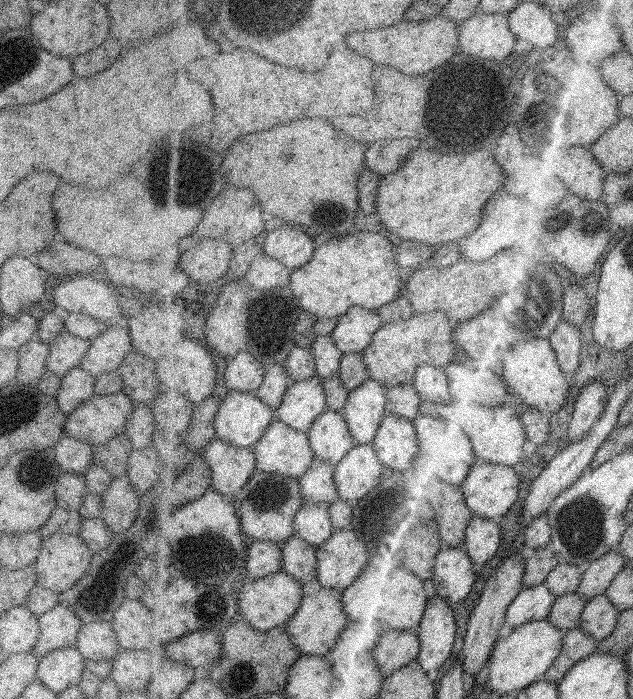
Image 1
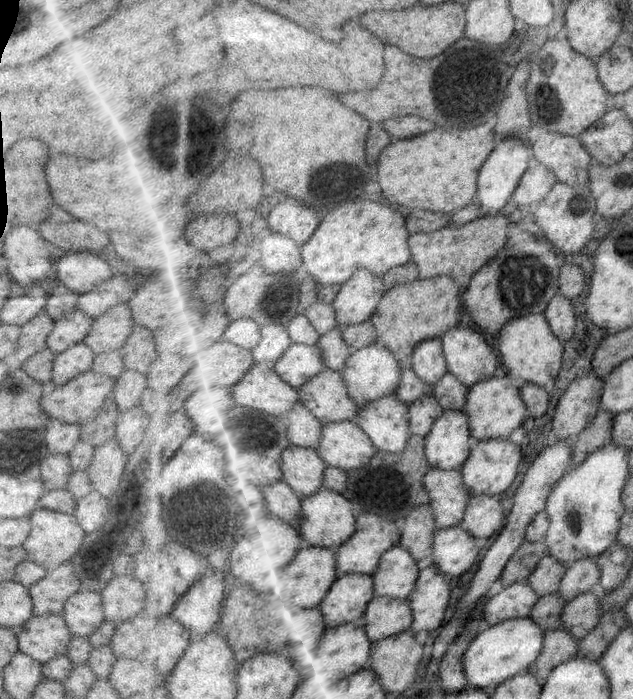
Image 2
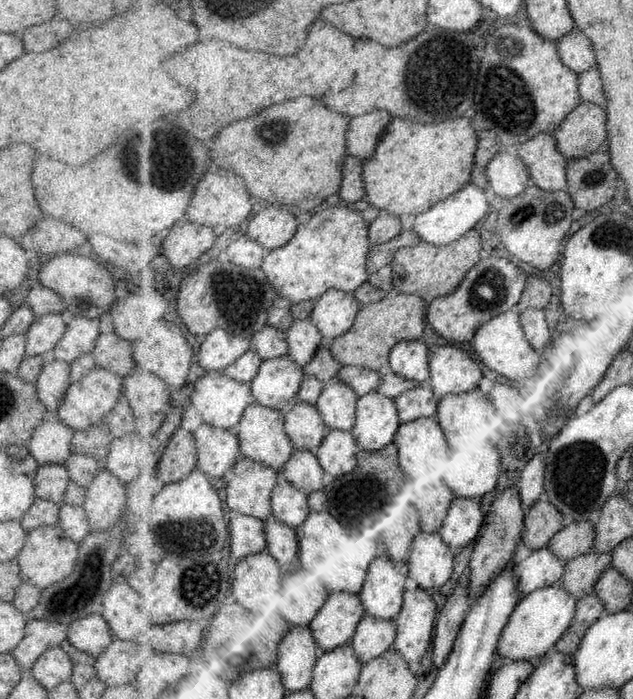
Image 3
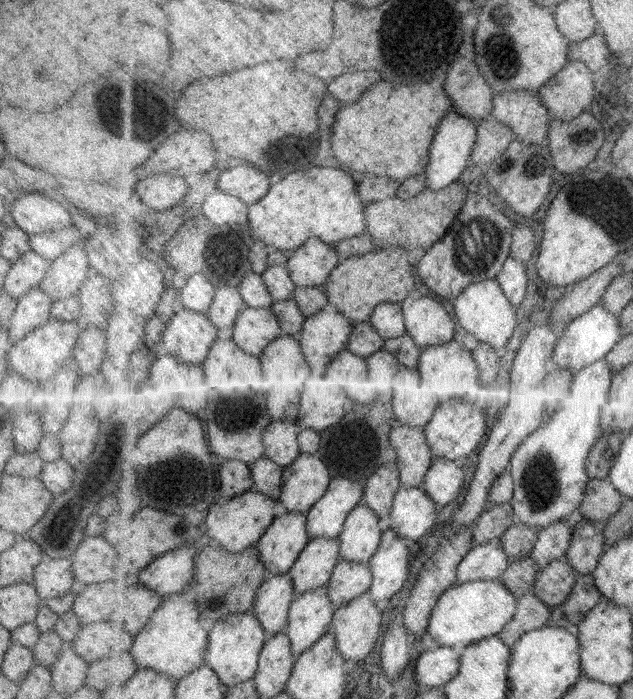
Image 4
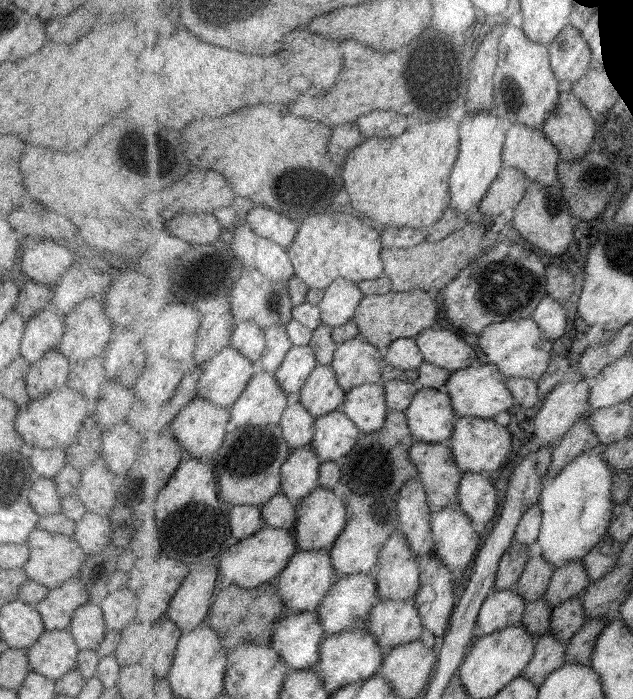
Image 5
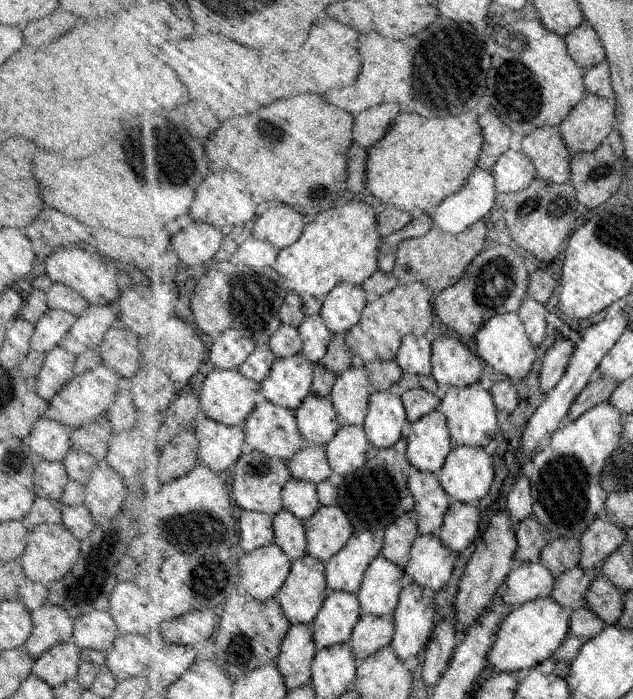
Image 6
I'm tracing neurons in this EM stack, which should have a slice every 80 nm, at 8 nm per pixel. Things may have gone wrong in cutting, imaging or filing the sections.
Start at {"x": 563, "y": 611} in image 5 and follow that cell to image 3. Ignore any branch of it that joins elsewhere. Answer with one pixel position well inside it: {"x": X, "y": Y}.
{"x": 615, "y": 591}

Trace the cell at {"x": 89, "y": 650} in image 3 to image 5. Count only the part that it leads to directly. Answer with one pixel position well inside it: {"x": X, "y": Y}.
{"x": 87, "y": 627}

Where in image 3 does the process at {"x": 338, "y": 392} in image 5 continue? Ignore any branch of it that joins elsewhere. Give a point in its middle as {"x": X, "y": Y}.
{"x": 306, "y": 425}

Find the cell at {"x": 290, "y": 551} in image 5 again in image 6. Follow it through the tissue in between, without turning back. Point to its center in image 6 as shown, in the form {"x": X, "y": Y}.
{"x": 264, "y": 570}

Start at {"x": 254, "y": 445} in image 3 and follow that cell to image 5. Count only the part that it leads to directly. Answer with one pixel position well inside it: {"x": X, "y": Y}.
{"x": 265, "y": 402}

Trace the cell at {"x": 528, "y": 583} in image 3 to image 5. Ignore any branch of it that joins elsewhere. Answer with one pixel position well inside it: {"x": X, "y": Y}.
{"x": 503, "y": 610}

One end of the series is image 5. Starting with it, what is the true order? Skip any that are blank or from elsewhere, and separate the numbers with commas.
5, 2, 4, 1, 6, 3

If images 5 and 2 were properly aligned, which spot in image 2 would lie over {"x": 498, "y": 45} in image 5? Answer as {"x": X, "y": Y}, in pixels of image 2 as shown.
{"x": 537, "y": 56}

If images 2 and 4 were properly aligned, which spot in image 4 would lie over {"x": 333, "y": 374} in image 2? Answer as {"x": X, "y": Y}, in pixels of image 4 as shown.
{"x": 292, "y": 334}

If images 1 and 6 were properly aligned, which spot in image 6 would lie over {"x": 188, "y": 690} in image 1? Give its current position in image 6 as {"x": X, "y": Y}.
{"x": 189, "y": 665}

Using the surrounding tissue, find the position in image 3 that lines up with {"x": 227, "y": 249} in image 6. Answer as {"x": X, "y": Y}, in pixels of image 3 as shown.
{"x": 216, "y": 249}

